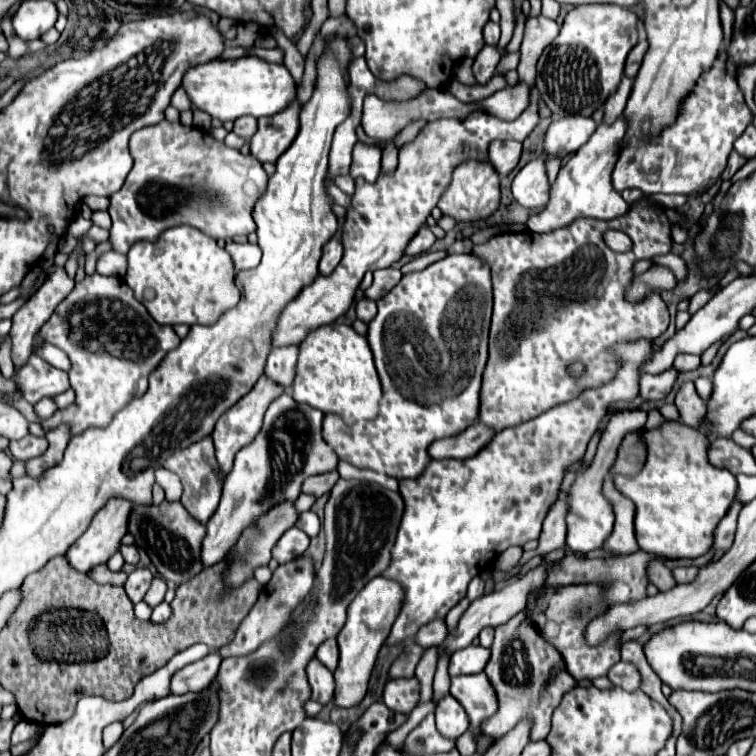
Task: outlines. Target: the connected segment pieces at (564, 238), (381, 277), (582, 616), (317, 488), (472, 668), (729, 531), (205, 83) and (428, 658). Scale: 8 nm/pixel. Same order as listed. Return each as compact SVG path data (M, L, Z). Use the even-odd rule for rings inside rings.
M648 198L646 200L638 200L634 204L630 204L630 212L626 212L626 216L620 216L620 218L614 218L614 220L596 220L596 218L582 218L582 220L576 220L574 224L570 224L568 228L560 228L560 230L554 230L554 232L548 232L548 234L534 234L530 230L524 230L524 232L516 232L516 234L500 234L500 236L494 236L492 240L488 240L486 244L480 244L480 246L474 246L474 254L484 258L490 268L492 268L492 282L494 282L494 314L492 314L492 328L490 328L490 350L488 350L488 362L486 362L486 368L484 368L484 376L482 376L482 390L480 390L480 416L478 420L482 420L482 424L490 424L490 428L494 428L496 432L508 428L508 426L516 426L516 424L522 424L530 418L536 418L538 414L546 412L546 408L552 408L552 406L558 406L566 400L572 400L574 396L578 396L582 390L586 388L596 388L600 384L606 384L612 380L614 376L614 368L618 366L618 360L614 358L614 354L610 354L610 346L616 344L616 342L632 342L632 340L638 340L638 338L648 338L648 340L654 340L658 338L662 332L666 332L668 328L668 308L664 304L664 300L660 298L658 292L648 292L648 296L644 296L640 302L628 302L626 300L626 292L630 288L630 284L634 282L634 264L638 260L644 260L644 258L654 258L654 256L662 256L662 254L668 254L670 252L670 220L668 216L664 214L664 208L658 206L658 204L652 204ZM606 230L620 230L624 234L630 236L632 240L632 250L630 252L614 252L606 246L604 242L604 232ZM574 362L582 362L584 364L584 374L574 378L570 376L568 368L574 364Z
M398 268L376 270L376 272L374 272L374 282L372 282L372 286L364 292L364 296L370 298L370 300L378 300L378 298L382 298L384 294L388 294L388 292L400 282L400 278L402 278L402 274L400 274Z
M570 586L570 588L560 588L560 590L546 590L542 588L536 598L528 604L528 608L532 610L532 618L534 622L540 626L542 636L556 646L556 650L562 654L562 660L566 664L566 670L570 672L570 676L580 682L584 678L592 680L598 676L606 676L608 670L620 660L620 648L618 648L618 638L620 632L610 634L608 640L604 640L600 646L588 646L584 642L584 630L586 624L598 616L600 612L604 612L608 606L600 604L600 588L598 586Z
M326 472L326 474L320 474L320 476L310 476L304 484L302 484L302 492L304 494L310 494L314 498L320 498L322 494L328 494L334 484L338 482L338 472Z
M470 644L468 648L462 648L452 654L450 658L450 676L460 676L460 674L478 674L484 670L484 666L490 660L490 650L484 646Z
M732 502L728 514L722 518L722 522L718 524L716 528L716 540L714 540L714 552L720 552L720 550L728 550L734 542L734 532L736 532L736 520L738 520L738 512L742 510L742 504Z
M246 56L238 60L210 60L206 64L198 64L186 70L182 80L182 88L186 90L194 108L208 112L212 118L220 122L236 120L240 116L274 116L282 108L286 108L292 100L296 100L296 84L284 64L270 64L258 56Z
M438 646L428 648L422 654L422 660L418 662L416 678L422 684L422 702L428 702L432 698L432 680L434 680L434 672L436 672L436 662L438 662Z

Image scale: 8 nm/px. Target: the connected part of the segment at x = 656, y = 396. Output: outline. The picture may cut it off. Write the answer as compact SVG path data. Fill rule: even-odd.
M674 366L664 370L664 372L660 372L660 374L642 374L640 376L640 398L644 402L664 400L670 394L678 374L680 372Z

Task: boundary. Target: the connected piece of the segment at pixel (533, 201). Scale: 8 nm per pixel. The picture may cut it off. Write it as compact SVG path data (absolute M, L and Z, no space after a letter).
M542 158L528 162L512 182L512 194L524 208L544 208L548 204L548 190L550 182Z

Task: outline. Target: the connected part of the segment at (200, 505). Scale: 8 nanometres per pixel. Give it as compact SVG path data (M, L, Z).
M210 436L202 438L200 442L174 452L166 462L164 468L168 468L170 472L178 474L184 486L184 494L182 494L182 506L186 506L186 510L200 522L206 524L206 520L210 520L210 516L216 512L218 502L220 502L220 494L222 494L222 484L224 480L218 480L218 476L214 476L214 472L218 472L218 462L214 460L214 442L210 440Z

